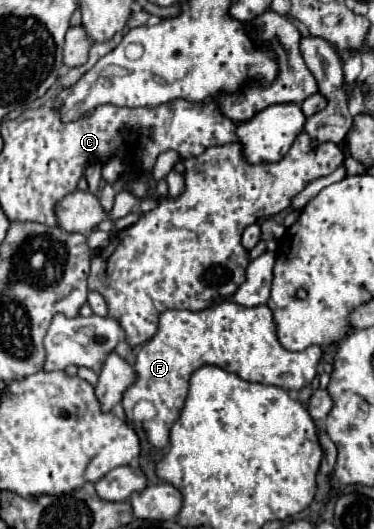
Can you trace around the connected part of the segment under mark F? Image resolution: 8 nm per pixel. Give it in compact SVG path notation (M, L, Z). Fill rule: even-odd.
M220 301L204 311L164 311L160 315L156 335L142 345L136 357L136 383L124 393L122 405L126 417L132 421L132 407L146 399L156 407L156 417L144 421L142 427L154 447L168 445L168 429L172 421L180 417L180 409L184 407L188 393L190 375L202 365L216 365L236 373L246 381L278 385L288 391L300 391L314 377L314 365L322 357L322 349L318 345L310 345L304 351L288 351L280 345L276 337L276 323L268 307L242 307L234 301Z

